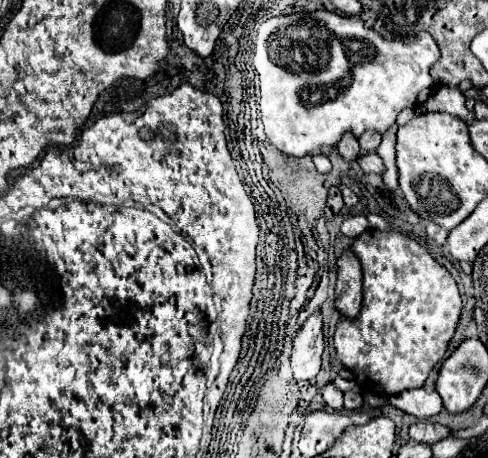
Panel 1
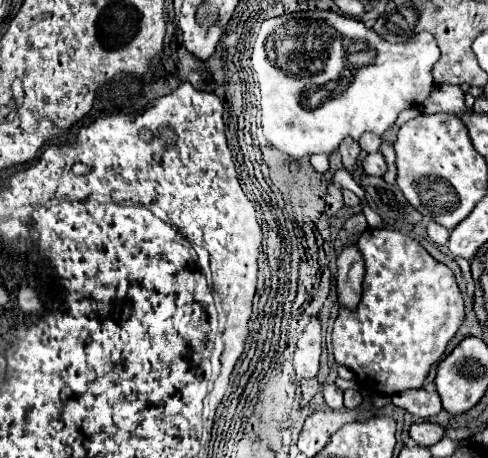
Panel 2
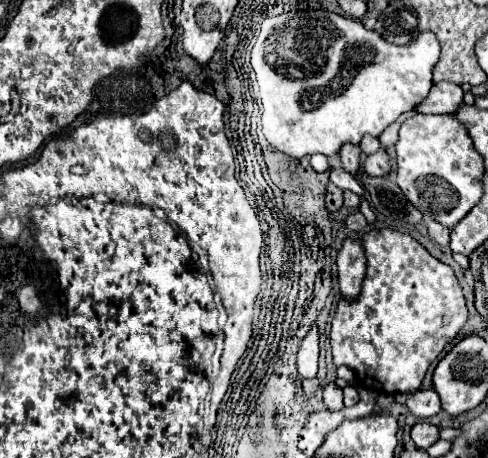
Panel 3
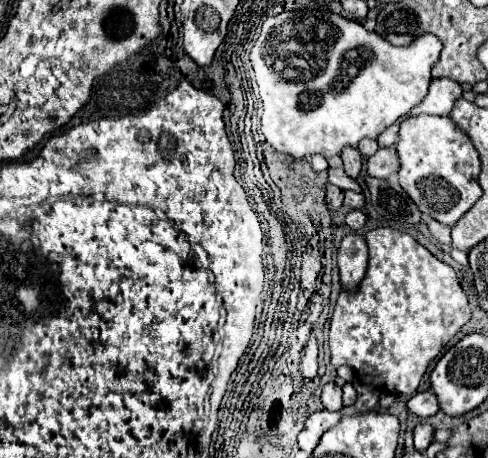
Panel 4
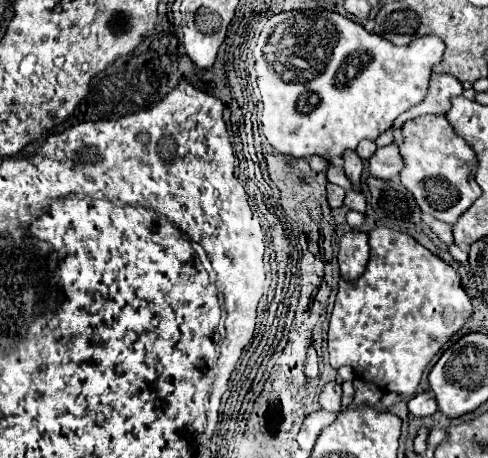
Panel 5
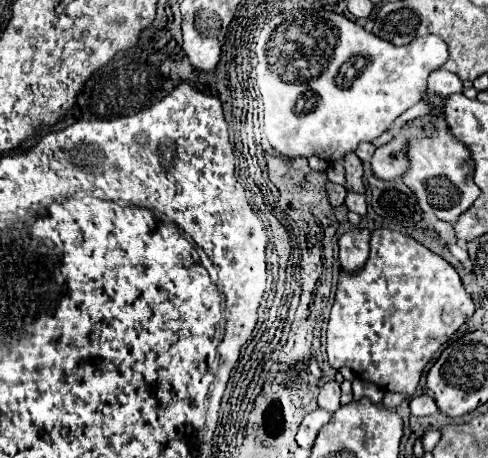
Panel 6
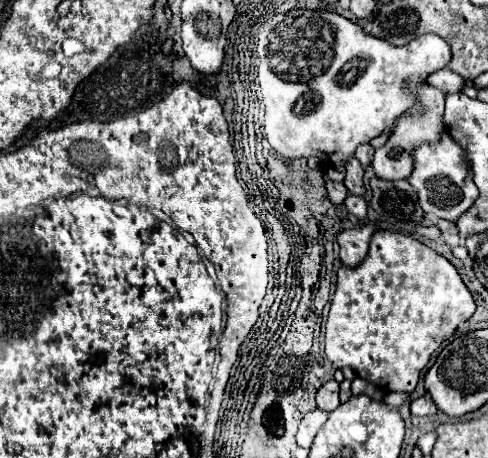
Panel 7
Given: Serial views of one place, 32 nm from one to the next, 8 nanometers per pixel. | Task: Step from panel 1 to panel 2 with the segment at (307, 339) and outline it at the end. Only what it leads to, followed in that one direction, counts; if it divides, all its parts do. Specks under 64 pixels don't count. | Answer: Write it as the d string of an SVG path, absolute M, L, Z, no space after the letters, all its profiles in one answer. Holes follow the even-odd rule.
M318 318L310 320L304 334L298 340L298 348L294 354L294 368L296 378L314 378L318 374L318 362L322 352L322 334L320 334L320 322Z

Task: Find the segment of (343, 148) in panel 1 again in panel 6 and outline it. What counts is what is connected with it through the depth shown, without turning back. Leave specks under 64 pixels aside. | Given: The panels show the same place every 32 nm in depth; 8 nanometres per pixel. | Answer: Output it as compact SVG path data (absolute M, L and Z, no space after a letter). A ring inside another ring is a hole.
M348 154L344 160L346 168L346 188L356 194L364 194L364 184L362 184L362 162L358 160L356 154Z

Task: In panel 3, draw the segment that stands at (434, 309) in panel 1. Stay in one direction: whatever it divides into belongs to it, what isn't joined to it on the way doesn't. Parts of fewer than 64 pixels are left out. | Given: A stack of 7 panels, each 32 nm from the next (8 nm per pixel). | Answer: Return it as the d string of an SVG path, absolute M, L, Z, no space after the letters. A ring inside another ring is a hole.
M370 230L362 236L368 268L362 292L356 300L338 300L330 330L330 348L334 366L348 366L356 374L356 382L386 394L412 394L420 388L428 366L440 356L444 346L458 334L468 320L468 308L454 270L436 260L410 234L396 230Z

